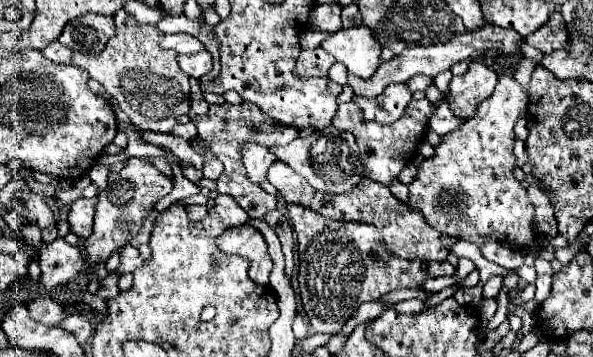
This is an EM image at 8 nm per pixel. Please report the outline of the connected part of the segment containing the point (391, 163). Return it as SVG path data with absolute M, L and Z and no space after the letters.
M423 98L423 100L413 100L407 108L407 112L403 114L403 118L399 118L393 124L377 124L377 122L365 122L363 120L363 110L351 100L347 104L339 104L337 114L333 118L333 128L337 130L347 130L355 136L357 146L361 150L359 160L363 162L363 170L365 176L381 182L385 186L391 184L393 178L397 178L397 174L401 172L403 166L407 166L411 162L411 158L417 152L417 146L425 140L425 132L427 132L427 120L433 114L433 104Z

